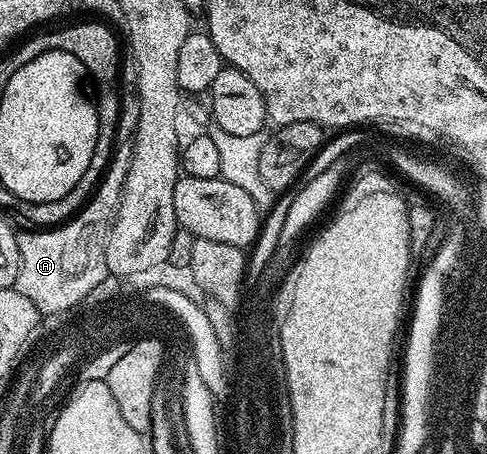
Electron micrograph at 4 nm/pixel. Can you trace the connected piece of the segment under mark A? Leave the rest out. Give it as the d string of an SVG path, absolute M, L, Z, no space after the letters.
M114 156L97 182L91 196L74 212L74 217L58 229L45 229L42 233L18 232L19 275L16 288L19 295L38 303L44 301L66 301L70 306L79 303L91 291L104 286L105 277L110 276L105 254L105 241L109 227L121 202L123 183L129 170L128 156Z

